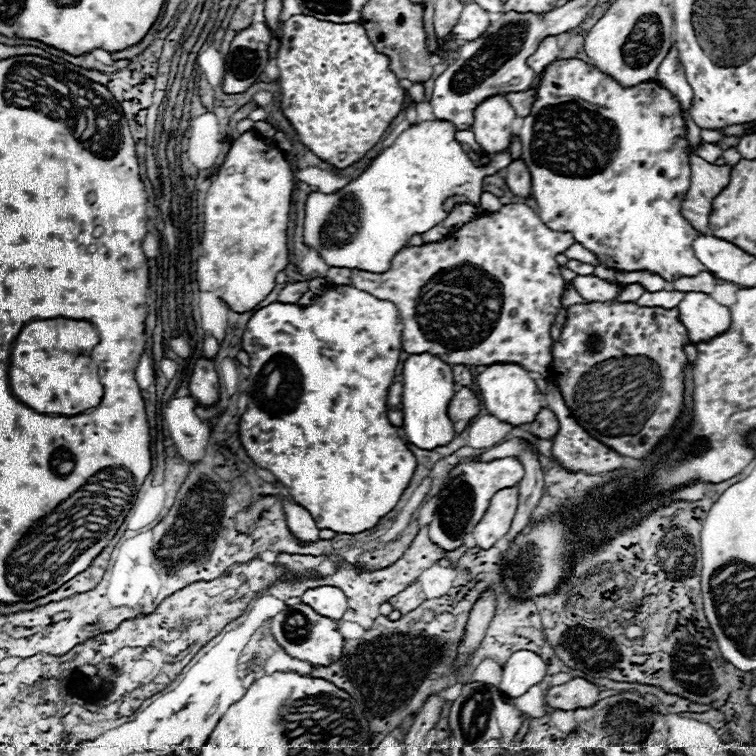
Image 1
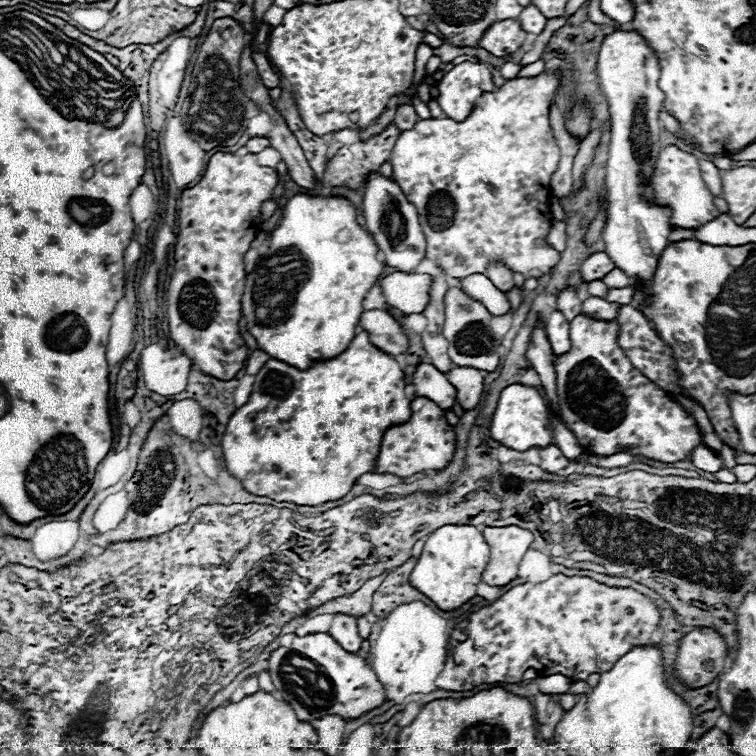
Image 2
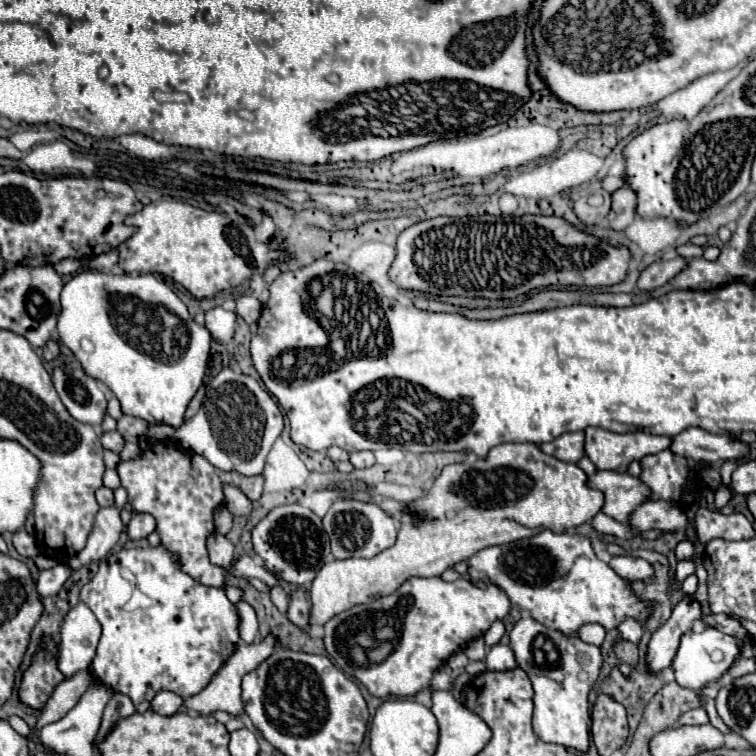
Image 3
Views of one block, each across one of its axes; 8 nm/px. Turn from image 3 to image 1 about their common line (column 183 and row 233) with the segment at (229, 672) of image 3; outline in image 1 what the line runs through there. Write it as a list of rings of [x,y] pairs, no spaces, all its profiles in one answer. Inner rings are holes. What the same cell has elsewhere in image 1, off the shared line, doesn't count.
[[[690,154],[690,170],[690,190],[682,202],[682,214],[698,232],[708,234],[712,202],[728,186],[732,168],[728,164],[716,166],[696,154]]]

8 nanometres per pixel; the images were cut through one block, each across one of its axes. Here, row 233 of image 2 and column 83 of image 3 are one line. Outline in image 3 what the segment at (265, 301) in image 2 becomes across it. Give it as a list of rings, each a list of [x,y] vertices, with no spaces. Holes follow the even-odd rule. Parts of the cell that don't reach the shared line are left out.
[[[84,270],[64,286],[60,302],[60,342],[74,352],[86,374],[104,382],[116,394],[126,416],[142,418],[148,426],[166,424],[178,430],[186,422],[184,414],[202,386],[212,342],[210,332],[194,322],[182,300],[152,274],[112,276],[98,270]]]

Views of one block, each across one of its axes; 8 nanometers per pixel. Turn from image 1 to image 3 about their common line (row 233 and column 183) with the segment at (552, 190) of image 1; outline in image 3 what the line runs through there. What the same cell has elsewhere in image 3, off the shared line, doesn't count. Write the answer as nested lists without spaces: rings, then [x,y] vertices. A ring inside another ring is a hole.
[[[160,544],[160,546],[148,546],[148,548],[136,548],[136,550],[124,550],[124,548],[122,548],[118,554],[110,554],[108,558],[104,558],[104,560],[100,562],[98,572],[94,574],[94,578],[82,588],[80,600],[94,612],[96,620],[98,620],[100,626],[102,626],[102,636],[100,636],[98,652],[96,652],[96,656],[94,656],[94,660],[92,660],[92,676],[94,676],[96,680],[104,680],[104,684],[108,684],[108,688],[112,688],[112,692],[118,692],[118,694],[128,696],[128,698],[134,702],[134,706],[138,706],[138,704],[144,702],[144,700],[152,700],[152,698],[156,696],[156,692],[160,692],[160,690],[176,692],[176,694],[182,696],[182,698],[192,696],[192,694],[198,694],[198,692],[210,682],[210,678],[216,674],[216,670],[228,660],[228,656],[236,650],[236,644],[238,644],[238,640],[240,640],[240,636],[238,636],[240,614],[238,614],[238,610],[236,610],[236,604],[232,604],[232,602],[228,600],[228,596],[226,596],[226,586],[208,588],[208,586],[204,586],[204,584],[196,584],[196,580],[192,580],[192,576],[188,576],[188,574],[180,568],[180,556],[176,556],[176,552],[168,552],[168,548],[164,548],[162,544]],[[124,566],[126,566],[130,572],[148,572],[148,570],[152,570],[152,588],[150,588],[150,582],[148,582],[148,584],[142,584],[142,582],[146,582],[144,574],[140,574],[140,578],[136,576],[136,580],[140,582],[140,590],[146,592],[146,594],[154,600],[154,604],[152,604],[150,608],[138,608],[138,610],[130,610],[130,612],[124,610],[124,604],[128,602],[128,590],[126,590],[128,586],[124,586],[124,582],[126,582],[126,578],[124,578]]]

